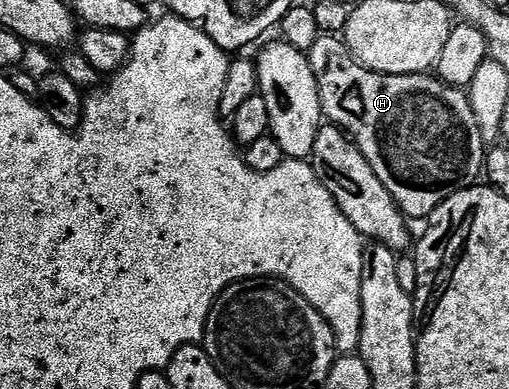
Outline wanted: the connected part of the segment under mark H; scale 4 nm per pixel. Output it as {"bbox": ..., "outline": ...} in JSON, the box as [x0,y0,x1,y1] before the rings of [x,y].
{"bbox":[308,35,488,218],"outline":[[[338,35],[319,36],[308,58],[318,80],[325,120],[338,126],[358,146],[372,171],[376,171],[376,179],[384,183],[407,218],[429,218],[430,212],[440,207],[440,203],[461,189],[479,184],[484,173],[488,145],[482,139],[481,127],[477,125],[470,98],[463,90],[445,85],[429,72],[392,75],[366,69],[354,60],[345,40]]]}

